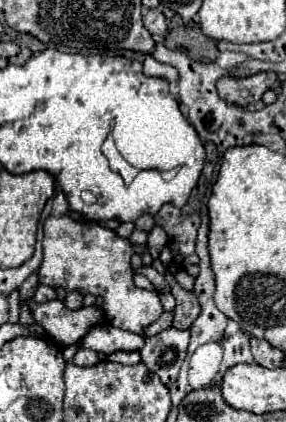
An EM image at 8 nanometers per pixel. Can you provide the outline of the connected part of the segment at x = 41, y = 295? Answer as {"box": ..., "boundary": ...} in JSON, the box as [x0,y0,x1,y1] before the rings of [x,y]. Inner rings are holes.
{"box":[34,285,56,303],"boundary":[[[38,285],[36,293],[34,293],[34,301],[36,303],[46,303],[46,301],[52,301],[52,299],[56,299],[56,291],[48,285]]]}

